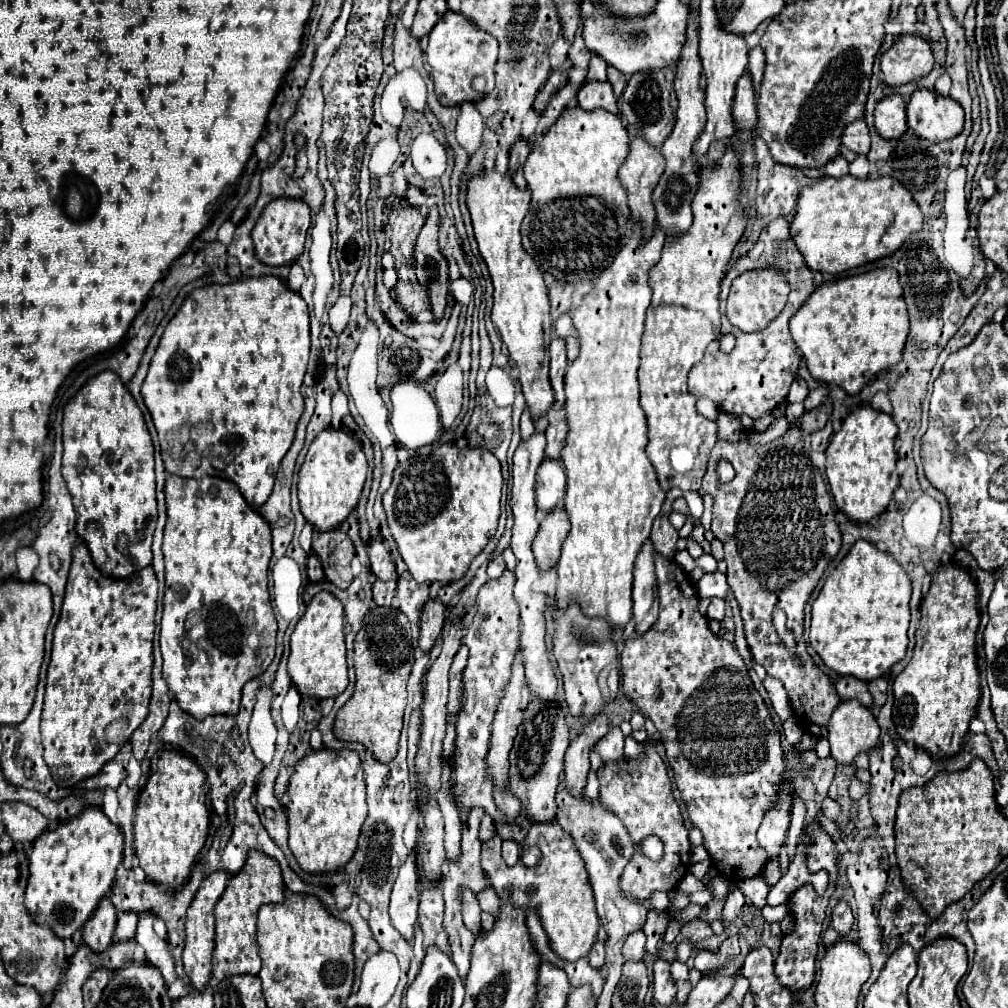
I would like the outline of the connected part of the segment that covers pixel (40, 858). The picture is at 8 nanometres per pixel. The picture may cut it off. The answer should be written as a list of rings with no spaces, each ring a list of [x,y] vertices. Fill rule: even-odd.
[[[88,807],[80,817],[74,817],[62,823],[56,831],[44,831],[32,845],[30,853],[30,875],[26,887],[26,909],[36,919],[38,925],[48,925],[52,933],[60,939],[72,939],[76,931],[84,927],[88,917],[94,913],[98,903],[108,895],[116,869],[122,861],[122,833],[120,829],[110,823],[110,819],[102,813],[102,809]]]

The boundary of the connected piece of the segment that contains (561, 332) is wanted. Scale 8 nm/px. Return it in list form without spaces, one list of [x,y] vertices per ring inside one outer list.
[[[564,313],[564,315],[556,321],[556,325],[554,325],[554,335],[560,337],[560,339],[566,339],[568,335],[576,335],[576,329],[574,329],[574,325],[572,325],[570,313]]]

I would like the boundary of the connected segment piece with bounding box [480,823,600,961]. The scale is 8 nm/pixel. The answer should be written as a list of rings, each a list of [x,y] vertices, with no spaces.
[[[558,823],[552,825],[532,825],[530,833],[524,841],[524,847],[538,845],[542,849],[542,859],[536,867],[524,867],[520,861],[514,867],[508,867],[500,855],[500,835],[494,833],[488,841],[482,843],[482,869],[492,879],[492,887],[504,899],[510,897],[512,903],[524,909],[524,893],[528,893],[528,901],[538,909],[542,927],[550,937],[550,945],[556,955],[566,961],[576,961],[586,957],[592,949],[598,933],[600,919],[596,915],[592,883],[586,871],[586,863],[580,857],[572,835],[560,829]]]

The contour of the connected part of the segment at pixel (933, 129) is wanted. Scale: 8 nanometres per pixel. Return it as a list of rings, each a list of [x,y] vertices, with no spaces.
[[[916,89],[908,101],[908,127],[932,143],[952,139],[964,127],[964,109],[950,97]]]

